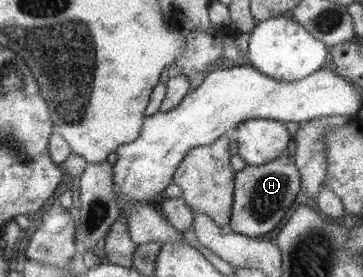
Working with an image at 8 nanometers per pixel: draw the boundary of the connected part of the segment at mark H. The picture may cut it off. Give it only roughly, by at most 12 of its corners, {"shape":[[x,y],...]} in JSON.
{"shape":[[284,152],[235,172],[231,233],[262,238],[300,190]]}

